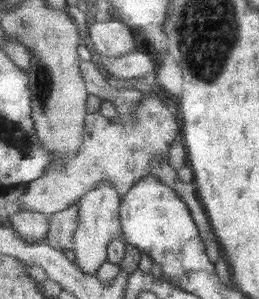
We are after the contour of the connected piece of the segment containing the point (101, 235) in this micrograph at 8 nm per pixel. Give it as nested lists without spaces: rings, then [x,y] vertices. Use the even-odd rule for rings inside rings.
[[[104,181],[98,184],[98,187],[95,189],[84,194],[83,198],[77,202],[77,204],[79,204],[80,221],[74,237],[75,245],[73,251],[77,260],[76,264],[82,269],[82,272],[89,275],[95,275],[96,272],[98,272],[98,268],[108,260],[109,244],[113,240],[118,239],[122,239],[128,244],[127,262],[121,265],[121,270],[129,274],[138,270],[141,250],[125,240],[123,223],[120,218],[121,199],[119,192],[112,186],[112,183]]]

